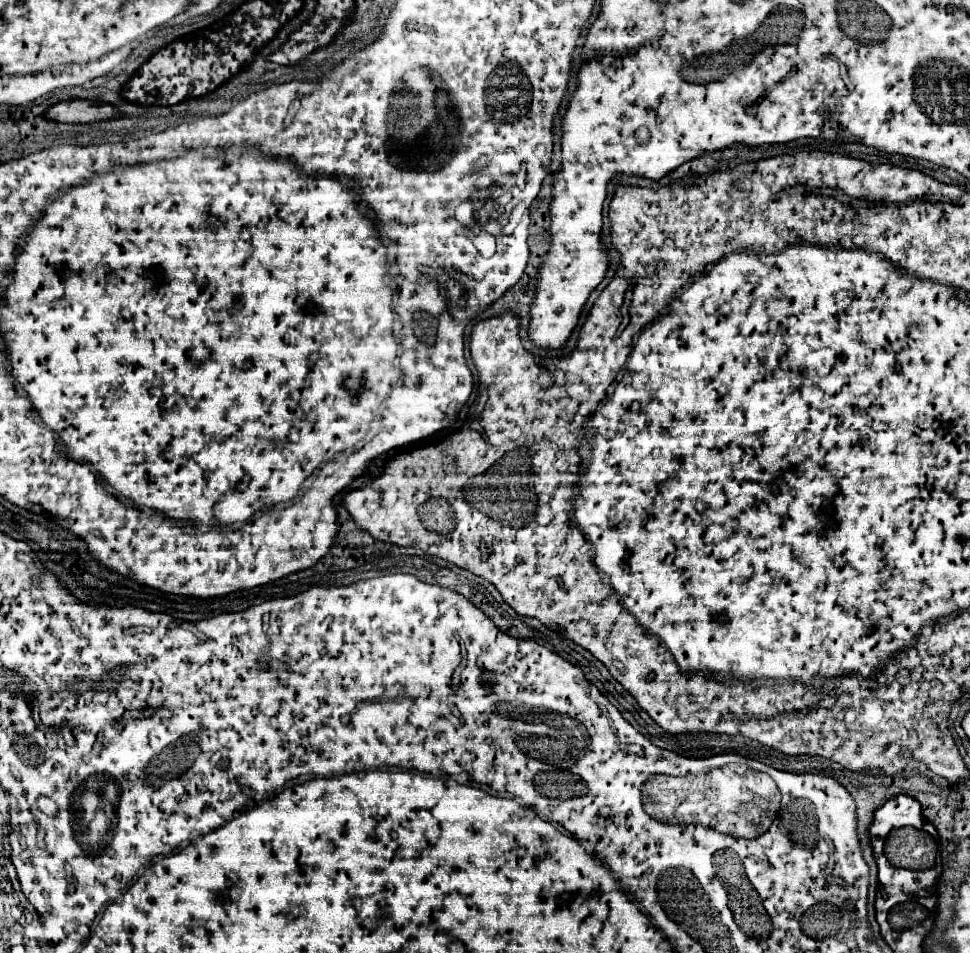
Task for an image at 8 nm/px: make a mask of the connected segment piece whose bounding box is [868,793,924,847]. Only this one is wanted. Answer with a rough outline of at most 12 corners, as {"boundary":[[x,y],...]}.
{"boundary":[[906,793],[874,811],[870,845],[884,847],[892,829],[924,825],[920,803]]}

